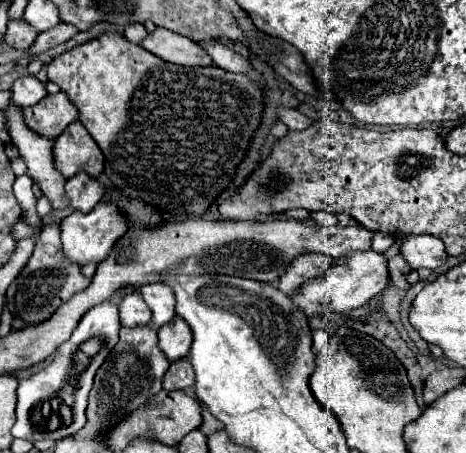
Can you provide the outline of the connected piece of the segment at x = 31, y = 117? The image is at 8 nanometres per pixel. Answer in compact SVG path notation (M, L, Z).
M58 92L48 94L38 104L24 108L24 118L34 132L48 138L58 138L70 122L78 120L78 112L74 104L70 104L70 100L64 96L64 92Z

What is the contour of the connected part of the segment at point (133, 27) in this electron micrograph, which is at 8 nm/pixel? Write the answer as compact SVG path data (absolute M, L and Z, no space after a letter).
M130 24L130 26L124 28L124 34L122 34L122 36L124 36L126 40L134 42L134 44L140 44L140 42L144 40L144 36L146 36L146 30L144 30L142 24Z

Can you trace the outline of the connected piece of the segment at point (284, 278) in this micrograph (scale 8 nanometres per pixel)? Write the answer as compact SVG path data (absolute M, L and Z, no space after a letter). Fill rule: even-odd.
M308 252L304 256L296 256L292 260L292 264L288 266L288 270L280 276L278 280L278 288L280 292L284 292L288 298L294 300L298 288L314 278L314 276L320 276L326 272L326 268L332 264L332 258L330 256L324 256L324 254L316 254L316 252Z

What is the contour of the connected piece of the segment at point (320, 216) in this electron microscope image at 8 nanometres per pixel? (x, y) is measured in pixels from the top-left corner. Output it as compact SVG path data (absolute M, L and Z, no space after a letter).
M326 211L310 212L310 218L314 218L315 222L323 226L335 226L338 224L336 215Z

